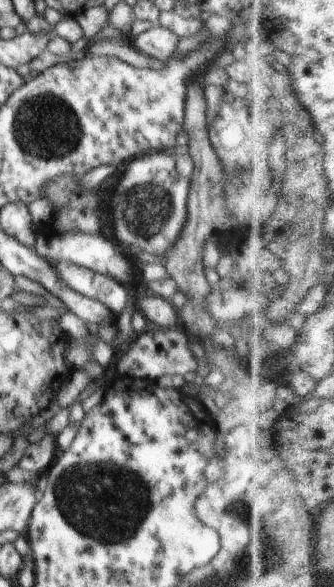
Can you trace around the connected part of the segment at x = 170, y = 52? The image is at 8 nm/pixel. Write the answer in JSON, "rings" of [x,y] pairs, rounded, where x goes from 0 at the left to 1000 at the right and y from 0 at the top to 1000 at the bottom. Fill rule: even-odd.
{"rings":[[[473,41],[392,66],[413,90],[491,104],[518,99],[539,65],[503,48]]]}

